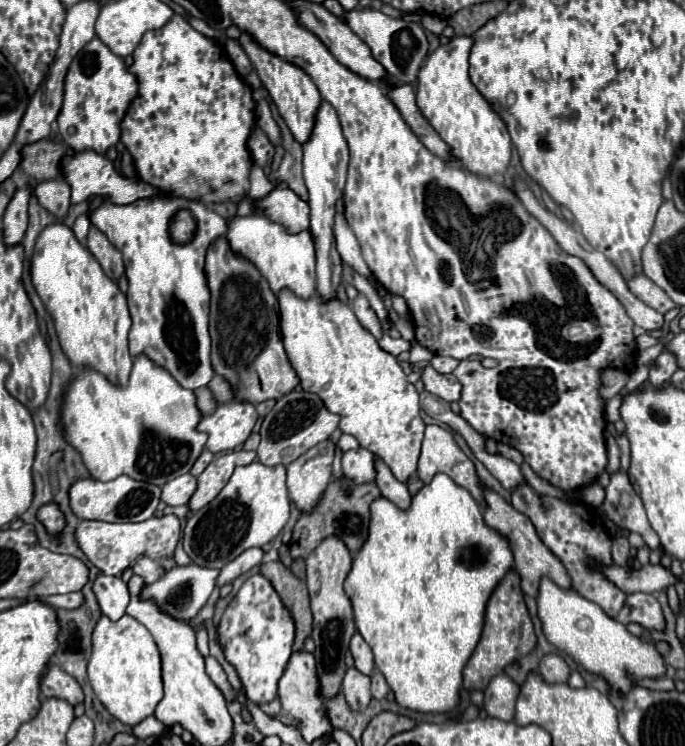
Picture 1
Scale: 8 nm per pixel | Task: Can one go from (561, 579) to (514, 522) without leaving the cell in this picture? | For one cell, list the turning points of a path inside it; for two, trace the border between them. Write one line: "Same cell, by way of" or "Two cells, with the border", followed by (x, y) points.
Same cell, by way of (536, 541)

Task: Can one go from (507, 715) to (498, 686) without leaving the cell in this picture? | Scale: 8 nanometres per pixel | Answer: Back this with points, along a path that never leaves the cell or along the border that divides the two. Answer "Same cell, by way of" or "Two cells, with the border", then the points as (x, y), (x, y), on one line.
Same cell, by way of (505, 700)

